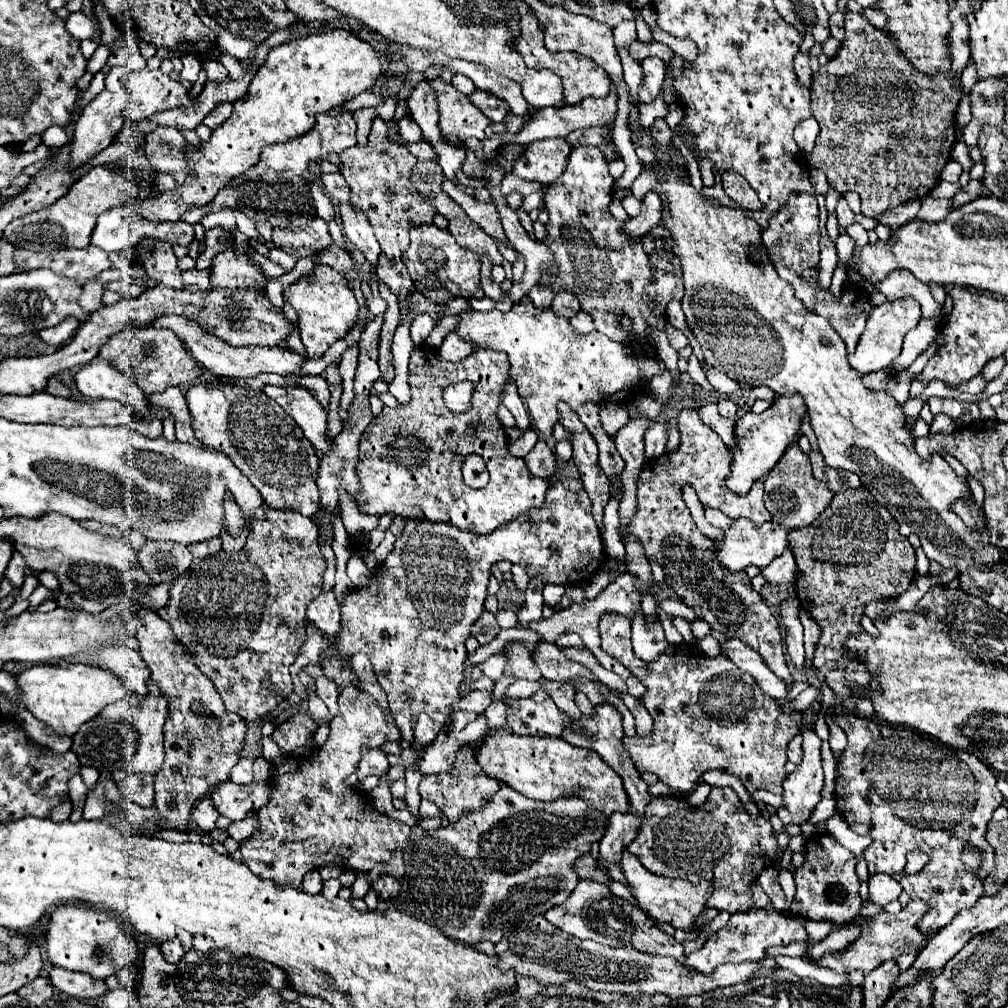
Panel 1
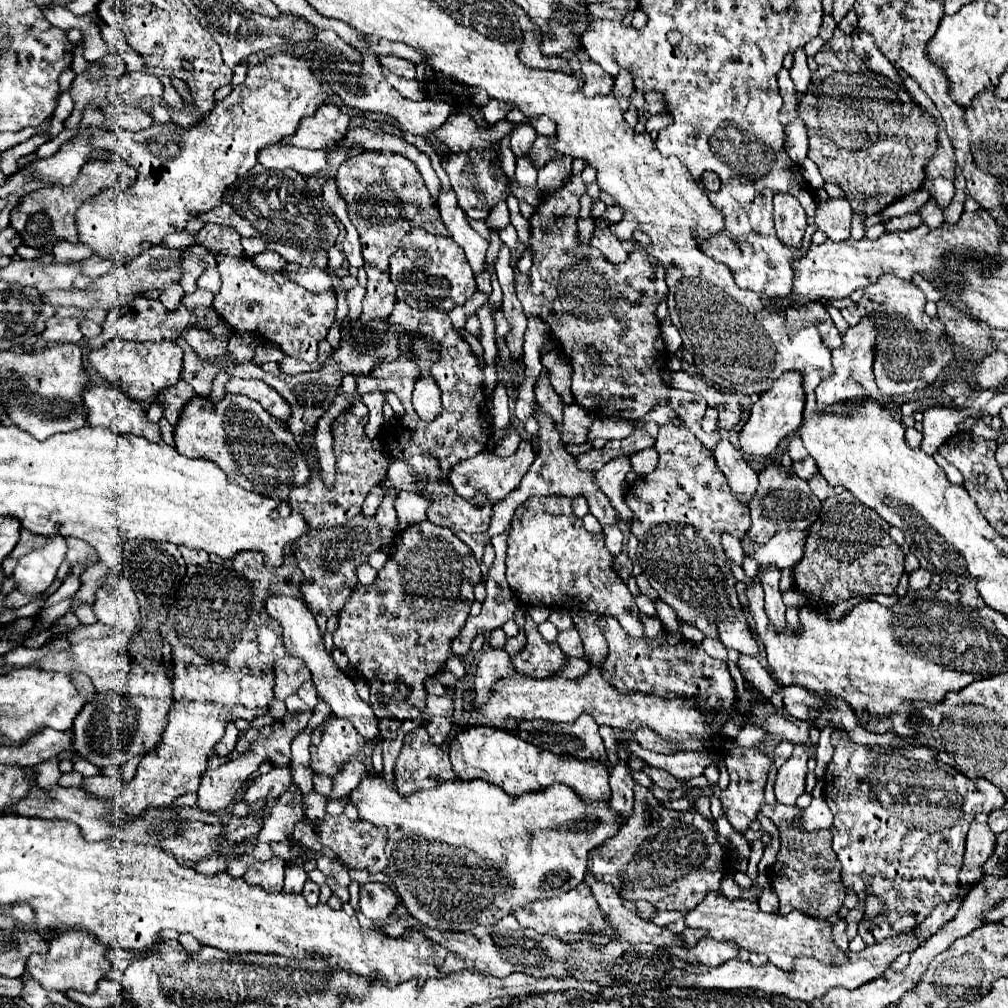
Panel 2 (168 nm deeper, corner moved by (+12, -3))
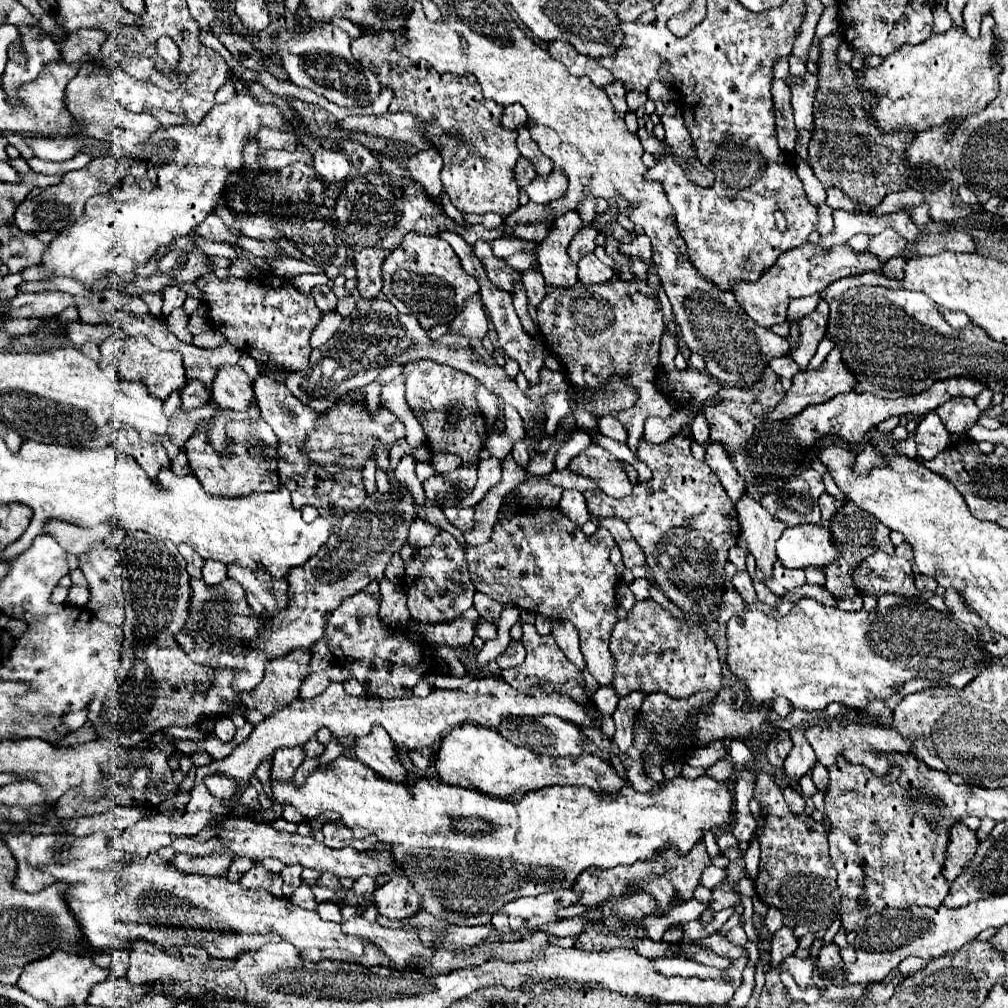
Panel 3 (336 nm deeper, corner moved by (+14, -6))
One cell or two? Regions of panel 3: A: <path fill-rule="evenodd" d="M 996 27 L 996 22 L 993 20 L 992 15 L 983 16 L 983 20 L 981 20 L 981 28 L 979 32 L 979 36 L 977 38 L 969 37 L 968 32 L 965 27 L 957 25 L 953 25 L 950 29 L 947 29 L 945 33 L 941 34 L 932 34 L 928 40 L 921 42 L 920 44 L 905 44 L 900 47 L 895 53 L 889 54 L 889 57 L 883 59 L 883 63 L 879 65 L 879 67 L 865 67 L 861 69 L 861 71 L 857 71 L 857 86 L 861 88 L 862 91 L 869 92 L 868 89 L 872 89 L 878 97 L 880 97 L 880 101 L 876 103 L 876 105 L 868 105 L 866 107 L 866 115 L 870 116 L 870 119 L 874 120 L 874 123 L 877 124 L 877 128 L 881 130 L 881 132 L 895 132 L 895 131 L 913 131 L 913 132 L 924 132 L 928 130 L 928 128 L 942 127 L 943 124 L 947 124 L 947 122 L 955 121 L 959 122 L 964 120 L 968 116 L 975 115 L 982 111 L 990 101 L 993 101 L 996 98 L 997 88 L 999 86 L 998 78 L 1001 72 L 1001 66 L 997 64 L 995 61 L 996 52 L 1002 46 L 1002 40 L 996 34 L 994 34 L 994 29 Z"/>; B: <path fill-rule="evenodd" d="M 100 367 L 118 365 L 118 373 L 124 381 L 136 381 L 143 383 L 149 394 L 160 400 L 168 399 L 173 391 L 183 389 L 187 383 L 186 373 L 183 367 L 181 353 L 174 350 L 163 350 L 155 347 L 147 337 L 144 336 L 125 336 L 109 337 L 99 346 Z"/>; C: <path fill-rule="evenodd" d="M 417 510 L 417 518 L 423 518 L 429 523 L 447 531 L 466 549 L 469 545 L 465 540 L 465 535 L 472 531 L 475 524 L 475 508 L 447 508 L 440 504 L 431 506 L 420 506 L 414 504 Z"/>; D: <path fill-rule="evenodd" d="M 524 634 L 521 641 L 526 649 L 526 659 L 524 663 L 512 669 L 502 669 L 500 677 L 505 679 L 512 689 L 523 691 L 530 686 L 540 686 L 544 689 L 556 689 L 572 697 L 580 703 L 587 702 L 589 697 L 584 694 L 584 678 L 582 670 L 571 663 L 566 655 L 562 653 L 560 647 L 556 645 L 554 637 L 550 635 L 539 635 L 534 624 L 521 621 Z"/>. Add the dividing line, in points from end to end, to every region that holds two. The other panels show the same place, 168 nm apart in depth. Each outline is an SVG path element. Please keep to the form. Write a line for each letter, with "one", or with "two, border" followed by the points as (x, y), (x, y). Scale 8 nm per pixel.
A: one
B: one
C: two, border (443, 506), (441, 510), (444, 516), (463, 534)
D: one

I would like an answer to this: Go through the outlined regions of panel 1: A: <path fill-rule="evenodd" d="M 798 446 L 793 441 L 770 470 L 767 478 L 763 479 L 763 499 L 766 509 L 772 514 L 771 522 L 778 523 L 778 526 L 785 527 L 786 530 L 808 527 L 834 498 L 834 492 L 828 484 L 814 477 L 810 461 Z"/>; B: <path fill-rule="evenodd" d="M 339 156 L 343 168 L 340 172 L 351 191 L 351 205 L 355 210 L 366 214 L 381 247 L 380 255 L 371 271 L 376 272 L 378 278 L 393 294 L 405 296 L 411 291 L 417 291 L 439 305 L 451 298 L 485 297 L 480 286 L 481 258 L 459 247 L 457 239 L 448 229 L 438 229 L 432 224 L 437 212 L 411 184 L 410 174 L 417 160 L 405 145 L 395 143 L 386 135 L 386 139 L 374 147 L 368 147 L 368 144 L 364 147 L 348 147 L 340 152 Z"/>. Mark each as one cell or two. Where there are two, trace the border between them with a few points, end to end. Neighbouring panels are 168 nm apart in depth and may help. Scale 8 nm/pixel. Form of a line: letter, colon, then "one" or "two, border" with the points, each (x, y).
A: one
B: two, border (431, 224), (416, 226), (409, 232), (409, 244), (401, 255), (414, 290)

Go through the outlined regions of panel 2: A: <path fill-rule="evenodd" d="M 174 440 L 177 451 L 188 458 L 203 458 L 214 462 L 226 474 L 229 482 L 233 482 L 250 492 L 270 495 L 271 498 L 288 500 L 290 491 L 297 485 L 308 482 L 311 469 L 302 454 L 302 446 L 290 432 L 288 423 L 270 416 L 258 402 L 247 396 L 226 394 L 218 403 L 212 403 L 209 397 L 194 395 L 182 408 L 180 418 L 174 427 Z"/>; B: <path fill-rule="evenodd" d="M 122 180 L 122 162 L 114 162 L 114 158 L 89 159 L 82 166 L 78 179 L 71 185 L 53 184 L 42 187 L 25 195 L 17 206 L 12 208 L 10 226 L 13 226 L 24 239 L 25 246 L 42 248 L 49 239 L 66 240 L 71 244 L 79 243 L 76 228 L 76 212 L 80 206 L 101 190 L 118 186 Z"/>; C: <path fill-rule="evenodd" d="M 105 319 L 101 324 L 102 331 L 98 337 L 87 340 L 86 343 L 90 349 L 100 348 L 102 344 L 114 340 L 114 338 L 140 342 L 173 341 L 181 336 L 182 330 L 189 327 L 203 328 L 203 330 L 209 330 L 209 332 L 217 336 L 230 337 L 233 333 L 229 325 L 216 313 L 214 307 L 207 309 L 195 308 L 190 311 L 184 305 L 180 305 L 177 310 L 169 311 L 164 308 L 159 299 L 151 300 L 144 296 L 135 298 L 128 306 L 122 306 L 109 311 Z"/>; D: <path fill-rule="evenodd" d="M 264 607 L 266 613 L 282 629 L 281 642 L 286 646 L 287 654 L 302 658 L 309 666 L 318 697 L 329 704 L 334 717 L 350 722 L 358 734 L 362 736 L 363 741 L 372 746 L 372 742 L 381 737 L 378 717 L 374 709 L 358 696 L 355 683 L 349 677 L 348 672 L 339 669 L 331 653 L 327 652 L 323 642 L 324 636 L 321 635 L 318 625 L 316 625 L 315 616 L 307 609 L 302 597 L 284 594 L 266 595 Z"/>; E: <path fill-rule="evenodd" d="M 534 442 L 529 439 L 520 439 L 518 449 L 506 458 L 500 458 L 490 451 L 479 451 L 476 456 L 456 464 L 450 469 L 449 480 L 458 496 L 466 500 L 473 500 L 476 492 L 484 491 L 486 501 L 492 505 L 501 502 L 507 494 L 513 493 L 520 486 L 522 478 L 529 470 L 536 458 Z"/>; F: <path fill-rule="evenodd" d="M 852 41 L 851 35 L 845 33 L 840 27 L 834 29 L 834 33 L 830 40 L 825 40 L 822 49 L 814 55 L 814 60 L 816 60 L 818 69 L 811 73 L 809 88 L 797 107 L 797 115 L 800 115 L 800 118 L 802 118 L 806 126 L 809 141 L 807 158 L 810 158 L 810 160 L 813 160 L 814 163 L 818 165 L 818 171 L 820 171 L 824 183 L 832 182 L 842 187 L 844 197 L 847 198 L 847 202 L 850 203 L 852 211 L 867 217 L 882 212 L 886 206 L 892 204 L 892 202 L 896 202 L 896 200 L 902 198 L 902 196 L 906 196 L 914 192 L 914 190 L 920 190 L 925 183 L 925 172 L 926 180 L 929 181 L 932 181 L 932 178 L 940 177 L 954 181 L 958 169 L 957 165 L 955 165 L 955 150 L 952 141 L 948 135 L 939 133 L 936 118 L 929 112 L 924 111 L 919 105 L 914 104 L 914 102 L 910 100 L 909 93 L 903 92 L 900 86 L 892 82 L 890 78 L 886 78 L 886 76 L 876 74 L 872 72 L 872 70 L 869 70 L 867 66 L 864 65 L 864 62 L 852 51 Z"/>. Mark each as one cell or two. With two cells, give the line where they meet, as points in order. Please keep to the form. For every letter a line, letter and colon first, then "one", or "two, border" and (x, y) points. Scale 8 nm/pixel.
A: one
B: one
C: one
D: one
E: one
F: two, border (940, 133), (935, 138), (936, 147), (924, 166), (924, 172)

